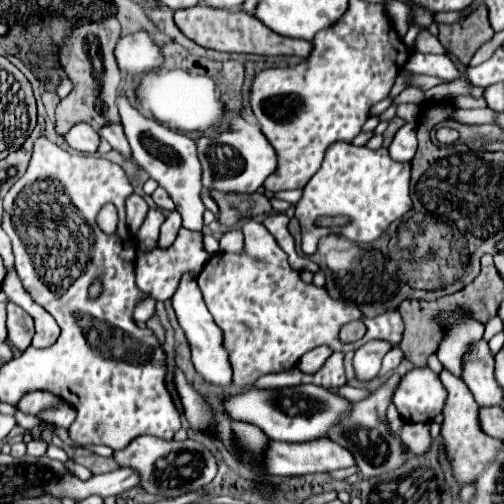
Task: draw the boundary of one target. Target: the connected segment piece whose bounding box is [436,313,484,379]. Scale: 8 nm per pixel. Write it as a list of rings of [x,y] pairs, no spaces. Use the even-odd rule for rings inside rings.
[[[442,313],[438,321],[446,327],[446,339],[438,347],[440,363],[458,379],[462,379],[462,355],[484,335],[484,325],[458,313]]]

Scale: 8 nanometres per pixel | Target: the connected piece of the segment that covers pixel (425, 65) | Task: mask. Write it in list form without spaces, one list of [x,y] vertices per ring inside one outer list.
[[[414,53],[412,59],[408,59],[406,69],[412,73],[424,73],[424,75],[434,75],[444,81],[454,81],[462,77],[462,73],[456,69],[456,65],[446,57],[446,55],[424,55],[424,53]]]

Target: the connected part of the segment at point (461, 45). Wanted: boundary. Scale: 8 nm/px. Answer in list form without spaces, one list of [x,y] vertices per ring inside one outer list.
[[[480,5],[474,13],[468,17],[462,17],[458,23],[438,25],[438,39],[440,43],[446,43],[446,51],[458,57],[462,65],[468,65],[472,55],[478,47],[482,47],[486,41],[492,39],[494,29],[488,23],[488,9]]]

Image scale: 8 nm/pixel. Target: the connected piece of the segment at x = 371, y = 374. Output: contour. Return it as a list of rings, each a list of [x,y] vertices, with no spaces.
[[[368,341],[354,355],[354,369],[360,381],[370,381],[378,375],[382,357],[392,349],[388,341]]]

